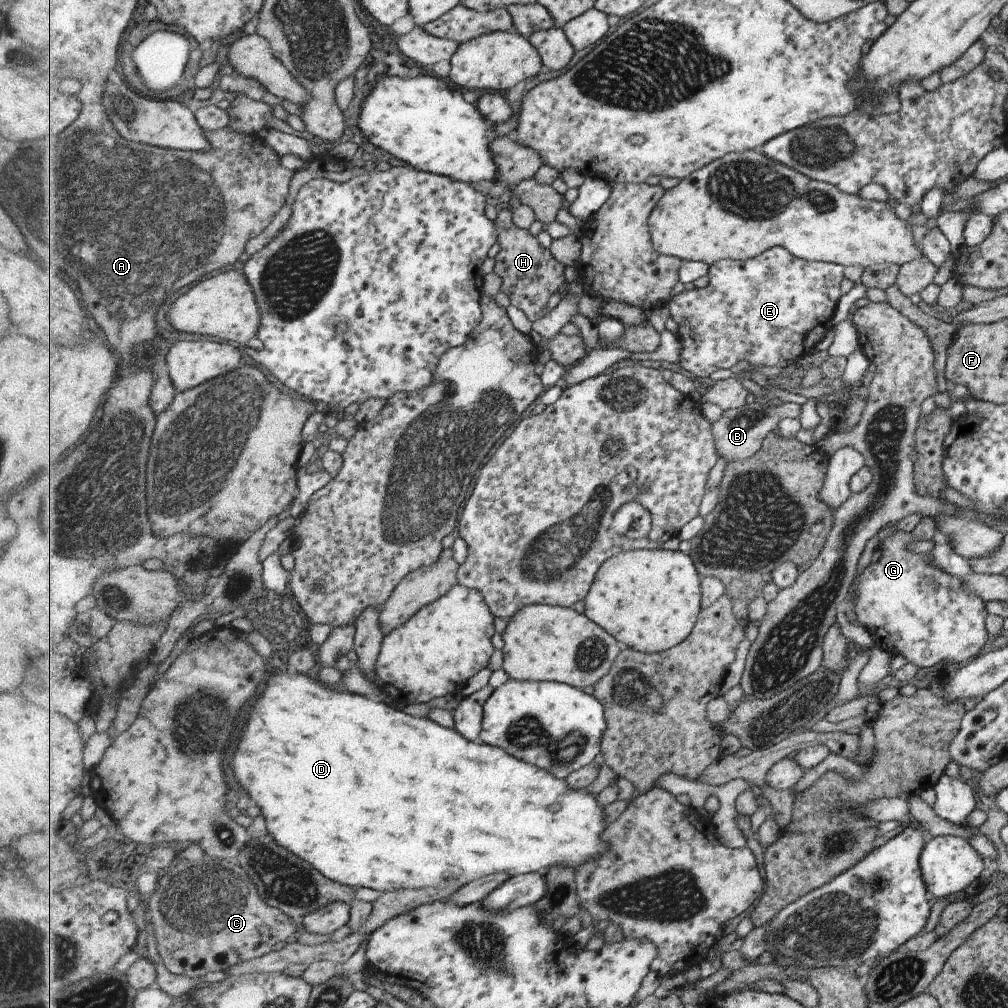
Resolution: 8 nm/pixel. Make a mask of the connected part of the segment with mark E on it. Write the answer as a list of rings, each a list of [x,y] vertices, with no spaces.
[[[774,247],[769,251],[766,251],[763,255],[757,256],[750,260],[732,260],[724,259],[719,263],[710,266],[710,272],[708,278],[709,284],[705,288],[694,288],[691,291],[683,291],[677,296],[674,296],[669,301],[670,315],[677,323],[678,328],[675,336],[681,343],[681,355],[679,366],[685,371],[691,373],[692,377],[708,378],[721,369],[734,368],[737,362],[746,361],[749,365],[755,367],[767,367],[778,368],[787,362],[788,365],[792,365],[793,362],[797,363],[803,356],[815,351],[823,342],[825,342],[826,333],[832,328],[831,316],[833,316],[833,310],[835,310],[835,304],[837,304],[837,298],[839,298],[839,282],[841,282],[841,266],[837,266],[834,263],[823,263],[820,261],[807,261],[789,252],[782,247]]]

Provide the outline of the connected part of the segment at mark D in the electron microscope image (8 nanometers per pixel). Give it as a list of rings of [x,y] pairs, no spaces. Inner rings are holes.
[[[292,669],[276,673],[263,694],[263,700],[255,706],[249,726],[241,740],[241,754],[233,758],[235,774],[239,782],[247,788],[251,802],[261,808],[268,832],[276,842],[297,854],[302,860],[319,870],[326,878],[351,887],[361,887],[380,891],[381,893],[407,890],[407,888],[433,888],[443,882],[463,880],[473,882],[481,876],[507,874],[509,878],[519,874],[545,874],[551,866],[567,869],[577,869],[593,863],[608,854],[612,844],[602,839],[606,832],[606,808],[601,806],[598,794],[589,790],[574,789],[566,779],[551,776],[551,772],[527,764],[503,748],[495,748],[483,744],[482,740],[471,742],[455,728],[446,728],[431,718],[415,718],[402,712],[401,706],[392,707],[391,703],[380,702],[377,698],[368,698],[351,692],[335,692],[330,687],[324,687],[315,675],[305,675]]]

